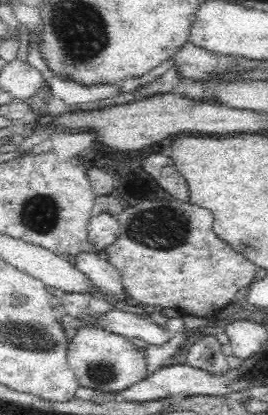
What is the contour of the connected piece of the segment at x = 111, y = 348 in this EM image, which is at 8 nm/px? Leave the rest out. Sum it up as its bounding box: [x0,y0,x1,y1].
[67,325,150,392]

